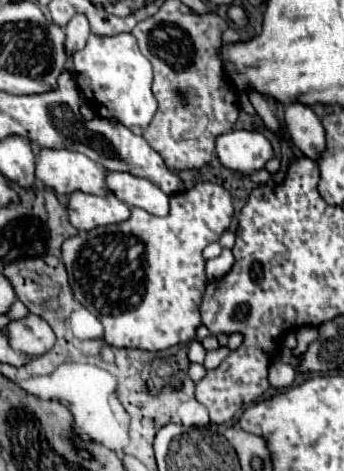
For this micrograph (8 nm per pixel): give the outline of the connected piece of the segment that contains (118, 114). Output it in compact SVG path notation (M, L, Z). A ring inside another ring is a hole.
M91 33L83 51L73 53L73 59L77 65L77 87L87 99L85 103L93 109L93 113L97 117L123 123L135 135L143 135L157 111L157 99L151 93L151 63L139 51L135 37L131 33L119 33L113 37Z

